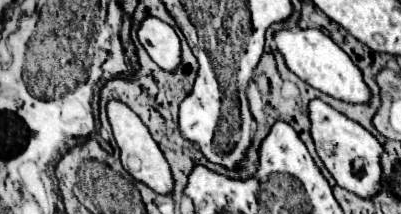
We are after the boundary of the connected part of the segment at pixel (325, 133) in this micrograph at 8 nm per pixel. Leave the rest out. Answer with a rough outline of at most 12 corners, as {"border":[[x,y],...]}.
{"border":[[321,99],[309,101],[315,151],[359,197],[381,187],[379,141]]}

